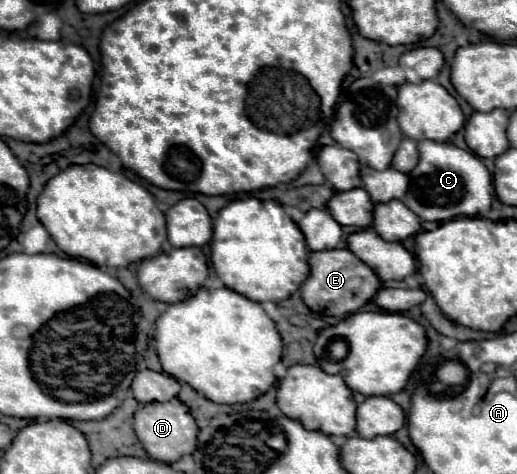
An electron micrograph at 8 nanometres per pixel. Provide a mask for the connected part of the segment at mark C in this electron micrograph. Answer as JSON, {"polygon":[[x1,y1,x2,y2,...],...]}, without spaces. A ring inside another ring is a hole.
{"polygon":[[421,140,419,164,409,172,411,186,405,204,421,220,451,220,457,216,487,216,491,208,493,180,481,158,447,142]]}

